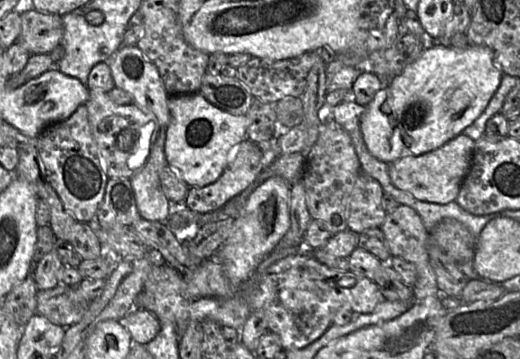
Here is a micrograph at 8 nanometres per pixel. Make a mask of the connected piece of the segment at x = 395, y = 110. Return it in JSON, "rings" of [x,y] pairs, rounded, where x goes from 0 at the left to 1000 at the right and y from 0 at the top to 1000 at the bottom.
{"rings":[[[823,123],[808,156],[783,181],[767,209],[754,217],[748,231],[737,231],[737,242],[723,256],[712,287],[702,295],[702,309],[692,329],[692,362],[710,423],[727,446],[748,457],[765,443],[783,435],[812,432],[852,407],[856,398],[887,373],[894,357],[910,345],[912,337],[933,309],[940,281],[962,237],[965,212],[965,198],[950,173],[948,145],[938,131],[902,125],[892,136],[875,136],[865,125]]]}

